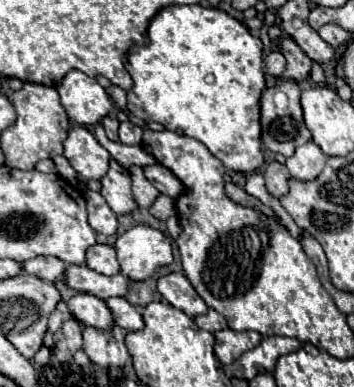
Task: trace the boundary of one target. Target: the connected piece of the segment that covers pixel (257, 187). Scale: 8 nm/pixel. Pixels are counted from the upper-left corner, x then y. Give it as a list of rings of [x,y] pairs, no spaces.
[[[253,172],[251,176],[247,176],[245,190],[247,190],[251,196],[259,198],[263,204],[271,206],[271,208],[275,210],[275,214],[281,218],[281,222],[283,222],[283,224],[289,228],[289,232],[291,232],[293,236],[299,236],[299,234],[301,234],[301,230],[295,226],[293,218],[291,218],[291,216],[289,216],[289,214],[283,210],[283,206],[279,204],[279,200],[277,200],[277,198],[273,198],[273,196],[267,192],[265,182],[263,182],[263,174],[261,174],[261,172]]]

